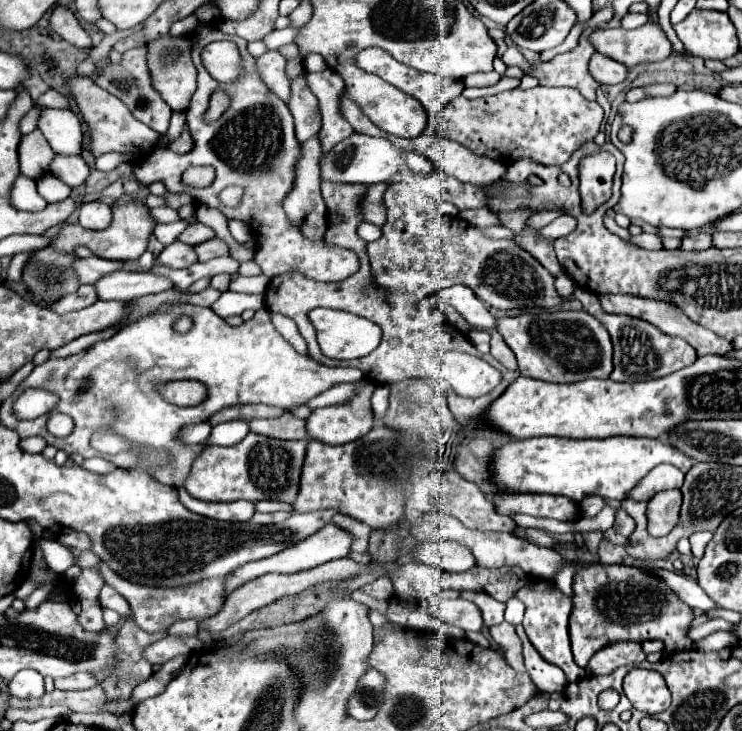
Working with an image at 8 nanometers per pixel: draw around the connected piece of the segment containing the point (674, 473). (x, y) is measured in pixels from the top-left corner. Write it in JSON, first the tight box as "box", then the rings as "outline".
{"box":[624,465,684,501],"outline":[[[658,465],[624,499],[648,501],[656,491],[680,487],[682,481],[684,481],[684,473],[678,471],[674,465]]]}

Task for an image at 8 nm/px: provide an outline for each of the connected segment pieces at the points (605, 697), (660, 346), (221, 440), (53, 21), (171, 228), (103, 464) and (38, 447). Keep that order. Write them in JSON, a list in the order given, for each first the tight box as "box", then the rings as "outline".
[{"box":[598,689,620,710],"outline":[[[613,689],[603,691],[598,697],[598,705],[603,710],[613,709],[620,700],[620,695]]]},{"box":[574,287,698,381],"outline":[[[580,287],[574,291],[574,299],[578,299],[588,313],[592,313],[596,319],[600,319],[604,323],[604,327],[608,329],[610,337],[612,337],[614,371],[612,371],[610,379],[614,379],[614,381],[658,379],[658,377],[670,375],[670,373],[674,373],[678,369],[684,369],[686,365],[692,365],[698,359],[696,351],[684,339],[668,337],[668,335],[660,333],[656,327],[652,327],[646,321],[626,317],[626,315],[610,315],[610,313],[602,311],[602,305],[598,305],[598,297],[588,293],[588,291],[582,291]]]},{"box":[202,421,250,447],"outline":[[[244,421],[222,423],[222,425],[212,427],[210,437],[202,445],[204,447],[212,447],[212,445],[222,445],[222,447],[236,445],[236,443],[240,443],[248,435],[248,431],[250,431],[248,429],[248,423],[244,423]]]},{"box":[50,7,92,47],"outline":[[[56,7],[50,15],[50,25],[52,29],[64,37],[68,43],[72,43],[74,47],[92,47],[90,35],[80,27],[78,19],[74,17],[74,13],[66,7]]]},{"box":[154,221,186,245],"outline":[[[174,221],[174,223],[166,223],[166,225],[156,225],[154,235],[162,245],[170,245],[182,233],[182,229],[186,229],[184,221]]]},{"box":[82,457,116,473],"outline":[[[102,457],[86,459],[82,467],[84,467],[84,469],[88,469],[88,471],[94,471],[94,473],[110,473],[110,471],[114,471],[114,469],[116,469],[116,465],[112,465],[110,461],[106,461],[106,459],[102,459]]]},{"box":[19,436,47,454],"outline":[[[34,436],[22,439],[19,443],[20,448],[27,453],[37,454],[41,453],[47,446],[42,437]]]}]

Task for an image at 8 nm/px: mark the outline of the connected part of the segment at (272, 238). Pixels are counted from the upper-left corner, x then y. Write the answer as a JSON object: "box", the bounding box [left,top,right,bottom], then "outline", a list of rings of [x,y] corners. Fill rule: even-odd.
{"box":[134,23,358,281],"outline":[[[200,23],[196,33],[200,35],[200,39],[192,51],[192,61],[198,69],[198,89],[192,97],[190,109],[186,111],[186,123],[194,139],[194,149],[186,155],[178,155],[168,149],[154,149],[154,153],[150,153],[150,157],[142,165],[134,167],[134,175],[144,185],[162,181],[166,189],[172,193],[190,193],[196,201],[220,209],[228,219],[240,219],[248,223],[256,233],[264,237],[260,249],[256,251],[254,261],[260,265],[262,273],[270,279],[294,269],[316,281],[342,281],[350,277],[352,273],[358,271],[358,257],[354,257],[352,251],[326,247],[324,241],[316,243],[304,239],[302,233],[284,215],[282,201],[294,183],[292,173],[300,157],[300,143],[296,141],[294,135],[294,125],[288,105],[282,103],[282,99],[262,83],[256,69],[256,59],[248,53],[246,49],[248,43],[242,37],[220,33],[208,23]],[[218,39],[228,39],[238,45],[242,59],[246,61],[246,77],[240,83],[220,85],[202,67],[200,51],[208,43]],[[214,91],[224,91],[230,97],[230,105],[218,121],[206,123],[204,112],[207,109],[208,97]],[[194,165],[210,165],[216,169],[216,179],[212,181],[212,185],[198,189],[182,183],[182,173]],[[230,185],[240,185],[246,189],[240,205],[234,209],[224,207],[218,199],[218,193]]]}

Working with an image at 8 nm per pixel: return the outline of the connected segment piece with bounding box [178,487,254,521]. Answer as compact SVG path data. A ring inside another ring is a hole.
M178 487L178 497L182 505L198 515L218 519L218 521L250 521L254 515L254 503L250 501L232 501L232 503L206 503L190 497L186 489Z

